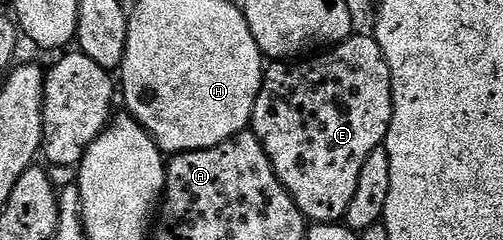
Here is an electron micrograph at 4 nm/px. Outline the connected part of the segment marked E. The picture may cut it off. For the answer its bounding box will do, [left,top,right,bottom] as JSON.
[252,32,394,224]

